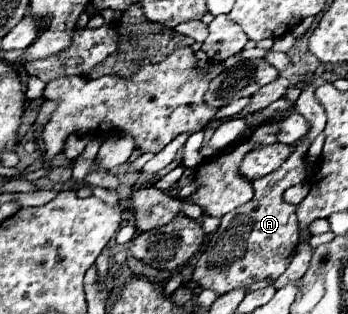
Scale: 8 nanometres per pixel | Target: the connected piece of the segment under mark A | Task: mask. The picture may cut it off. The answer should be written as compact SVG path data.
M306 77L304 89L294 103L294 109L312 125L304 141L300 141L292 153L292 157L268 177L256 179L254 189L256 195L252 201L248 201L242 207L236 207L232 213L226 213L222 217L222 225L214 235L208 237L206 247L198 259L198 265L194 269L192 279L200 283L204 289L212 289L218 295L224 295L238 287L248 287L256 281L264 279L278 279L286 267L290 265L296 245L298 245L298 219L296 219L296 205L290 205L282 199L284 191L292 185L298 185L306 179L304 173L304 161L302 155L308 151L310 143L316 139L318 133L324 131L326 125L326 113L320 101L314 97L316 87L312 85L312 79Z

